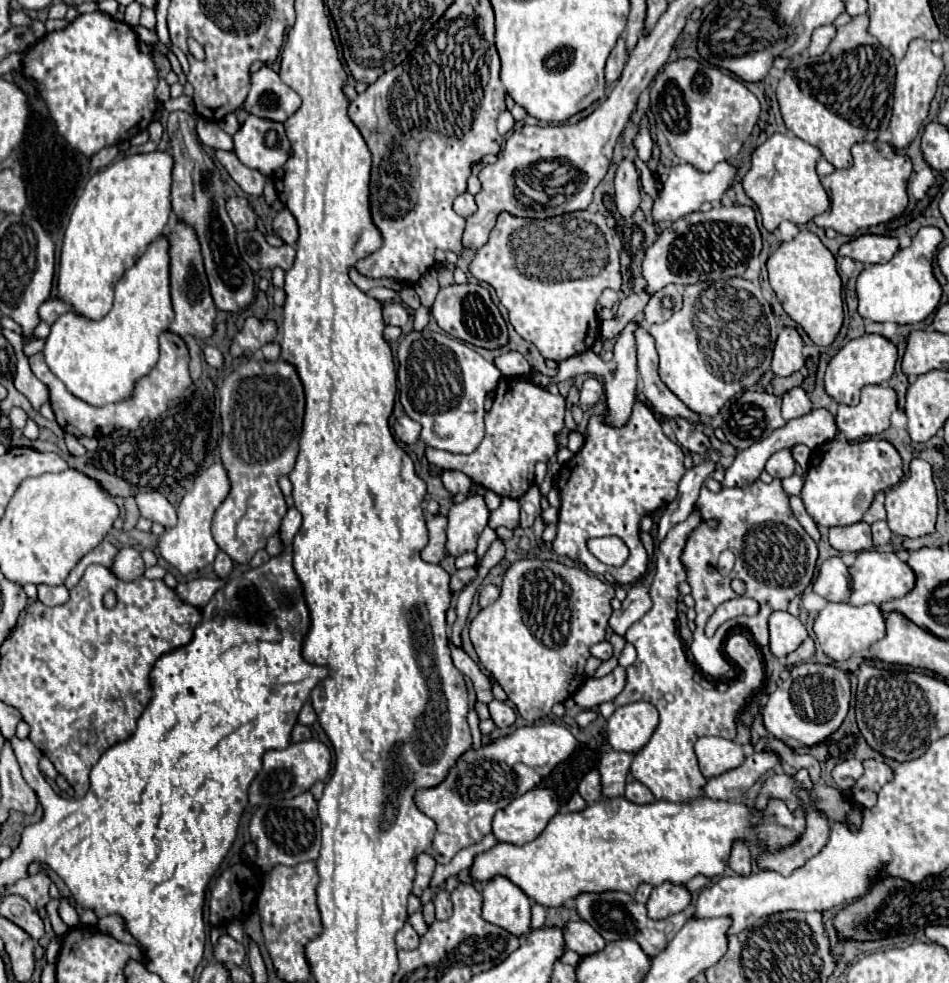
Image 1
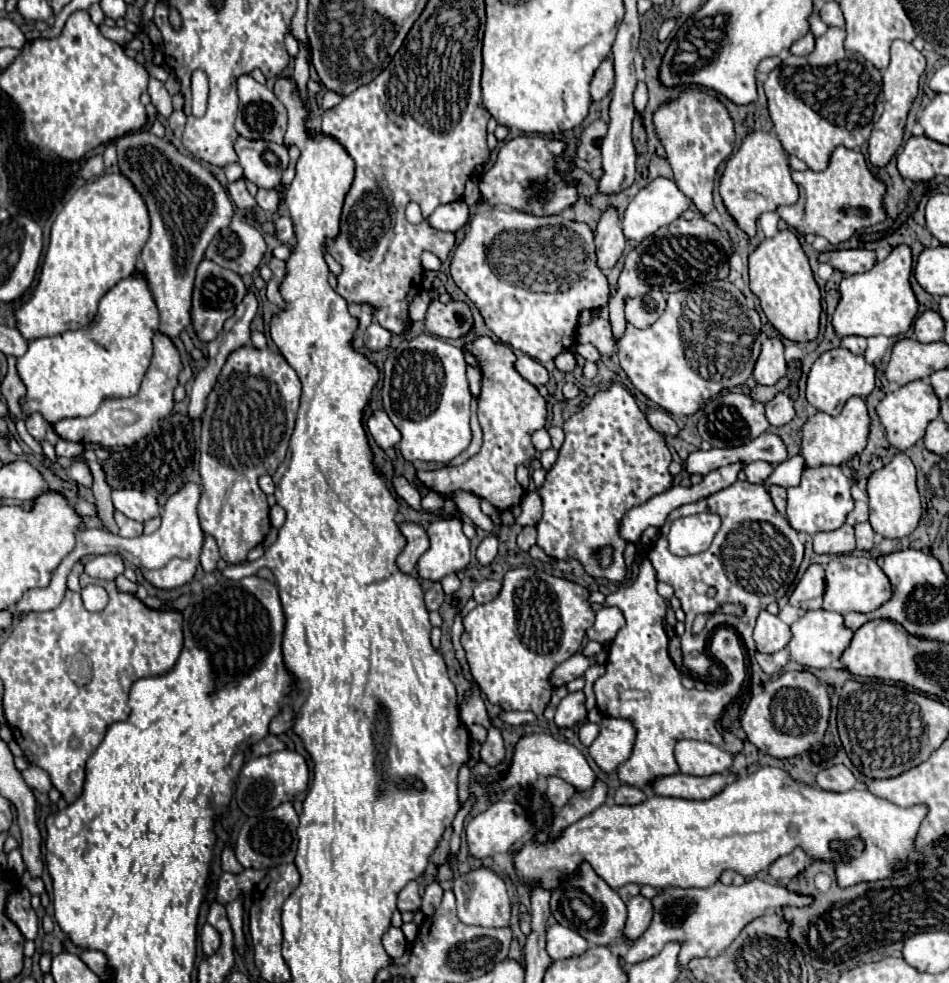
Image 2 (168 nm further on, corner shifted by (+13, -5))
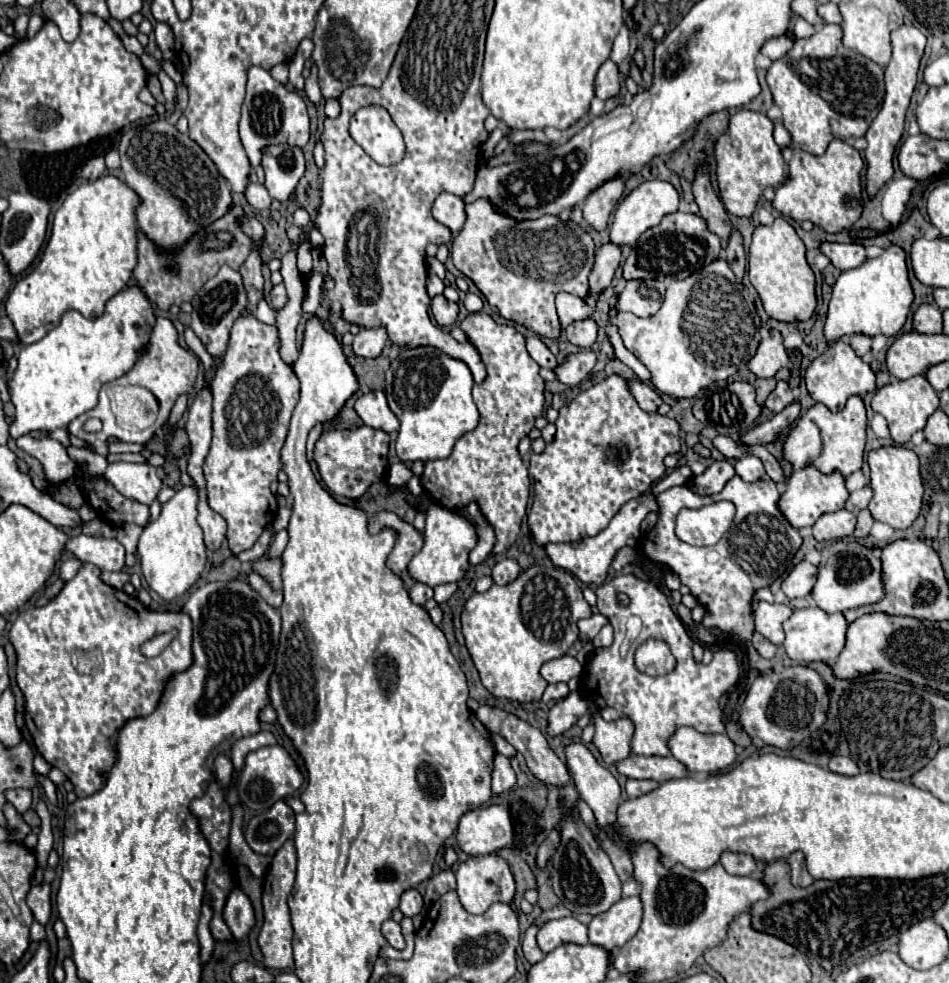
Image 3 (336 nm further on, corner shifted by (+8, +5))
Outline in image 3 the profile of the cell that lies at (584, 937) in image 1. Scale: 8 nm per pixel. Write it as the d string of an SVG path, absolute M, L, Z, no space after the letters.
M567 916L567 918L559 918L559 920L549 920L541 926L539 934L537 934L537 942L539 948L547 954L551 950L555 950L561 944L589 944L587 938L587 926L581 924L577 918Z

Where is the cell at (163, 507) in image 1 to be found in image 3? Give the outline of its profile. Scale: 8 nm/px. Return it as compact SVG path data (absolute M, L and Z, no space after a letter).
M113 462L105 470L105 480L111 482L125 498L131 498L141 504L151 504L159 490L161 480L153 466L147 464L127 464L127 462Z

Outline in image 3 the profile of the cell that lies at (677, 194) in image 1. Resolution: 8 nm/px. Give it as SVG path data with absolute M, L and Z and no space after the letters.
M647 180L639 184L627 198L621 200L621 204L615 210L613 226L611 226L611 242L625 246L625 244L635 244L637 238L651 226L657 226L663 216L677 212L679 206L679 194L671 182L665 180Z

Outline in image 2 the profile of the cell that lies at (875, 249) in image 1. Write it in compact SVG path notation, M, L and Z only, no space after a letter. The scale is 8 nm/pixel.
M832 250L818 256L820 262L828 262L834 270L842 274L858 274L868 272L876 264L876 254L870 250Z

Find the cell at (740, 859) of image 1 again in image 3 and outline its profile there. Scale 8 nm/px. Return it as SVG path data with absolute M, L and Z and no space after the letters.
M723 852L721 856L721 866L735 876L753 876L757 870L757 864L751 856L747 854L735 854L735 852Z

